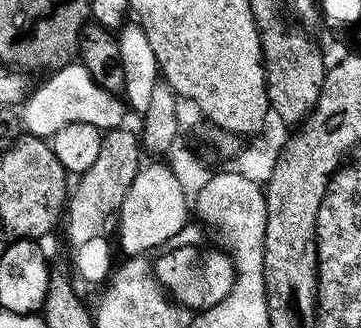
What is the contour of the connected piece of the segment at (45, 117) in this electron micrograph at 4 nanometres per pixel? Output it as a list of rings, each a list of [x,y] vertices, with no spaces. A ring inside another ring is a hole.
[[[83,65],[61,66],[48,78],[51,78],[48,82],[41,83],[36,90],[34,87],[28,93],[21,106],[22,129],[34,138],[50,140],[54,134],[61,132],[61,128],[65,128],[65,124],[93,124],[104,132],[124,125],[124,99],[99,87]]]

